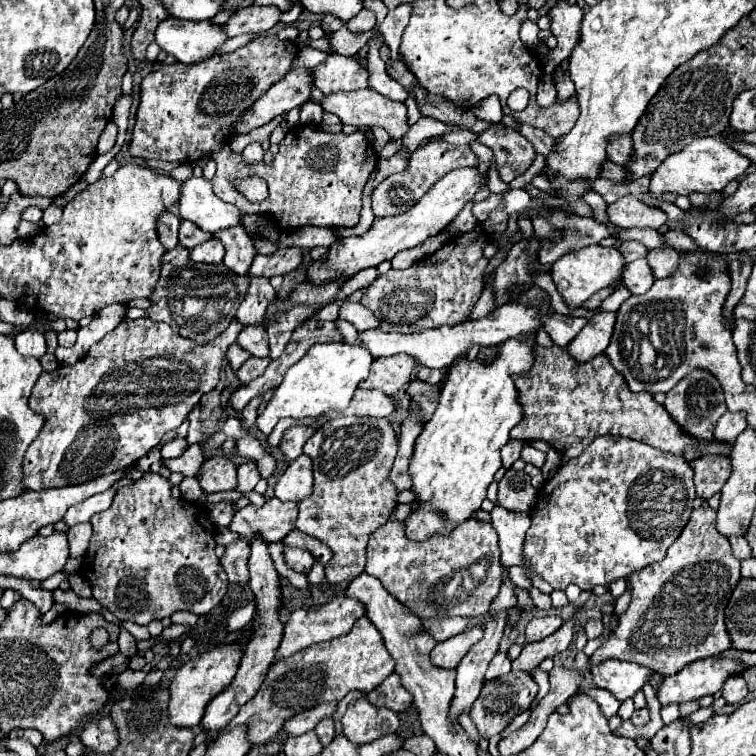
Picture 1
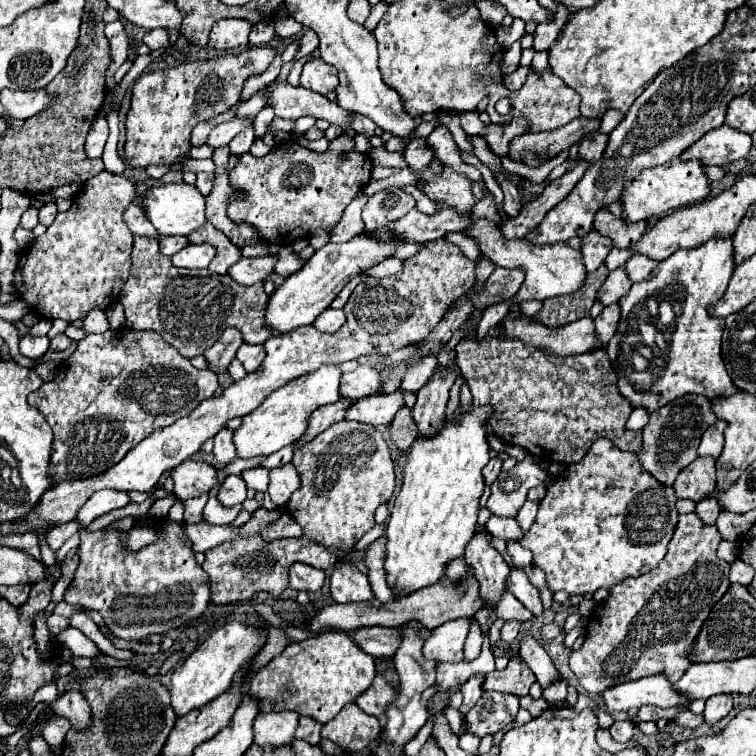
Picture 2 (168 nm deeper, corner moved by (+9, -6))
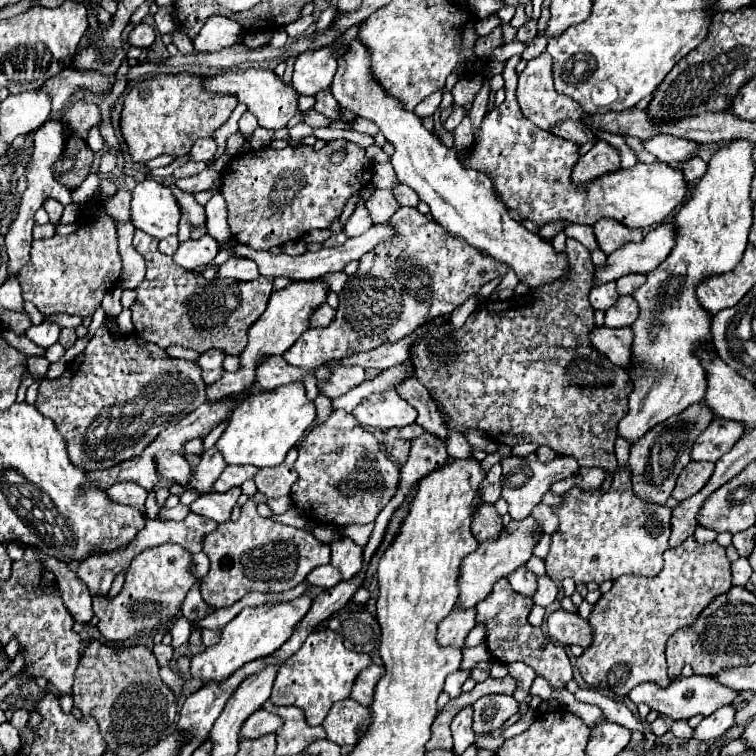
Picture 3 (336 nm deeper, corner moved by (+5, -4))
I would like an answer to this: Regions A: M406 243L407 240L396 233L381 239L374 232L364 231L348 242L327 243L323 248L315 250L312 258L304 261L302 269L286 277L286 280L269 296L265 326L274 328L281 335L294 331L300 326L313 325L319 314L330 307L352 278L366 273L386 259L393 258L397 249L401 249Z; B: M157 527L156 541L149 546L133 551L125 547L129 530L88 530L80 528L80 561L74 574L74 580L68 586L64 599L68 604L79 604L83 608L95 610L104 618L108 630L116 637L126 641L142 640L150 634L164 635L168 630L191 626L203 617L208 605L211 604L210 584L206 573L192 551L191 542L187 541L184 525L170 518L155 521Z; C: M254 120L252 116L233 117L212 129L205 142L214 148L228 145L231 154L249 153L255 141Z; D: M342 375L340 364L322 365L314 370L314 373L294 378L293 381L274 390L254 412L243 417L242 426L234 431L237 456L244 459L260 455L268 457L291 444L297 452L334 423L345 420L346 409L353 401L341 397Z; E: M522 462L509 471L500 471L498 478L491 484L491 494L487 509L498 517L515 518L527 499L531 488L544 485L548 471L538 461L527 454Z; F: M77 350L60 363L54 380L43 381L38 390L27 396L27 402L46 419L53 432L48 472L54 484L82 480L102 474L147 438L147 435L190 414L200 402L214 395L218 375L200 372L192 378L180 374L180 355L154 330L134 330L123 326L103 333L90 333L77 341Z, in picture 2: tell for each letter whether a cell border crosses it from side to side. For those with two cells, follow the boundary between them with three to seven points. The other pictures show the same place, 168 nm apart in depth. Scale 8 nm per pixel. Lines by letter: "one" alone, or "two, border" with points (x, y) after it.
A: one
B: one
C: two, border (252, 127), (248, 126), (239, 132), (228, 144)
D: two, border (341, 397), (336, 401), (318, 407), (307, 419), (304, 431), (291, 443)
E: one
F: one

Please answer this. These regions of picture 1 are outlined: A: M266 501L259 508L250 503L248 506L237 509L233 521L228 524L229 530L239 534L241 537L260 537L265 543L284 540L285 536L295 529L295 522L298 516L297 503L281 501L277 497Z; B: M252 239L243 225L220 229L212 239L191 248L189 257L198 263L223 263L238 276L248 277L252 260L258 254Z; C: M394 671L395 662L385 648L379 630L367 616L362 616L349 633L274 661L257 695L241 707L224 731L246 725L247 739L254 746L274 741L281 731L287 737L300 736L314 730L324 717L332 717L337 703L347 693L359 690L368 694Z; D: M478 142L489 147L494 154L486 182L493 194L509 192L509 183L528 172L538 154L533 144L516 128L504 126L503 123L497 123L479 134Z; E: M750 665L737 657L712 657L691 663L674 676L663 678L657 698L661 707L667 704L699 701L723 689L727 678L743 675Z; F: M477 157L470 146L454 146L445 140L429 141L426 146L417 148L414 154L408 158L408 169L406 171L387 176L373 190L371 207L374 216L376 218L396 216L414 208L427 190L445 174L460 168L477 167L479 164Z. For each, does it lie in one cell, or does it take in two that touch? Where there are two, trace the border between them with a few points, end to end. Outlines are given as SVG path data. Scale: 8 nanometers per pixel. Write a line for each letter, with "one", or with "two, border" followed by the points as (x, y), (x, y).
A: one
B: two, border (212, 239), (217, 239), (225, 249), (222, 262)
C: two, border (336, 703), (319, 702), (303, 711), (295, 712), (281, 726), (282, 730)
D: two, border (495, 161), (498, 174), (508, 183)
E: one
F: one

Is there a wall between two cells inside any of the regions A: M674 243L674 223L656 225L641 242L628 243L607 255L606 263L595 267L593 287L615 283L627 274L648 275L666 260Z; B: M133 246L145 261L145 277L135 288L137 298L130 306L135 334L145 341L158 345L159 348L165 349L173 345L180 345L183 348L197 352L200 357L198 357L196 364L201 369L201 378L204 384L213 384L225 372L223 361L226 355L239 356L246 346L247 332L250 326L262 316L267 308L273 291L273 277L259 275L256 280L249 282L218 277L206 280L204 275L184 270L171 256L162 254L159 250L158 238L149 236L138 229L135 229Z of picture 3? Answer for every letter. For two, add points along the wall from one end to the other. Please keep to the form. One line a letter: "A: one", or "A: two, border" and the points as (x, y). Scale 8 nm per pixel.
A: one
B: two, border (200, 355), (204, 351), (213, 348), (219, 349), (225, 355)

